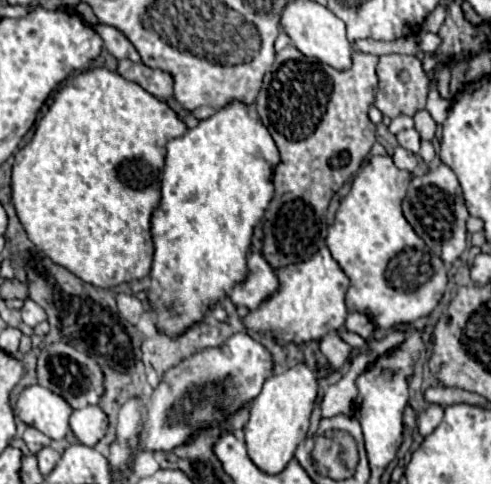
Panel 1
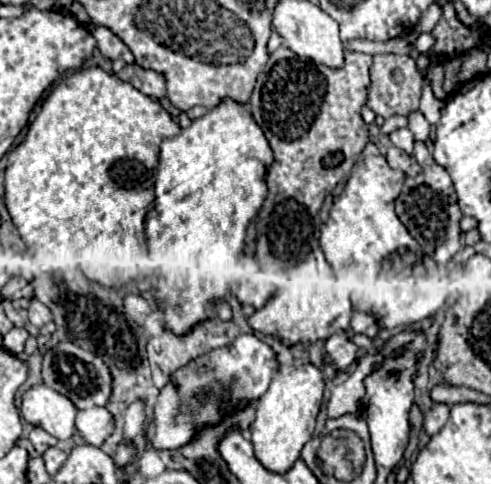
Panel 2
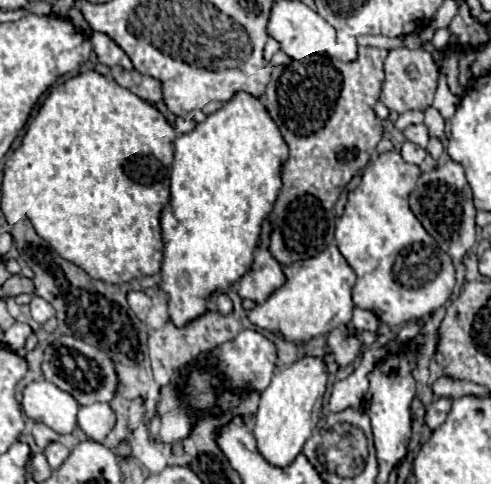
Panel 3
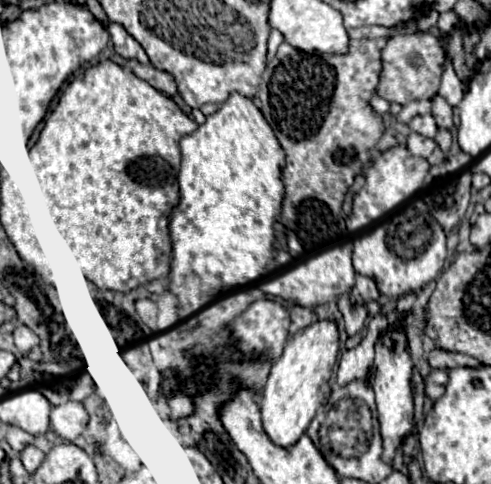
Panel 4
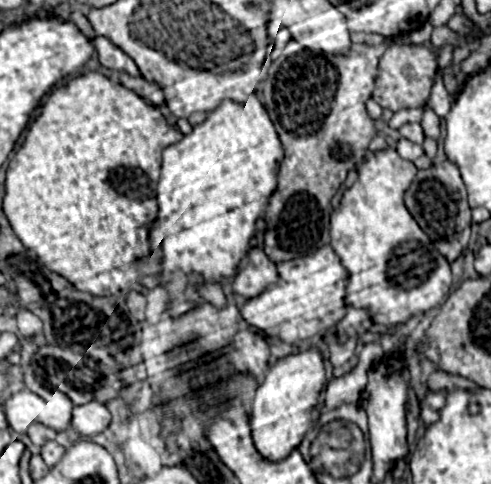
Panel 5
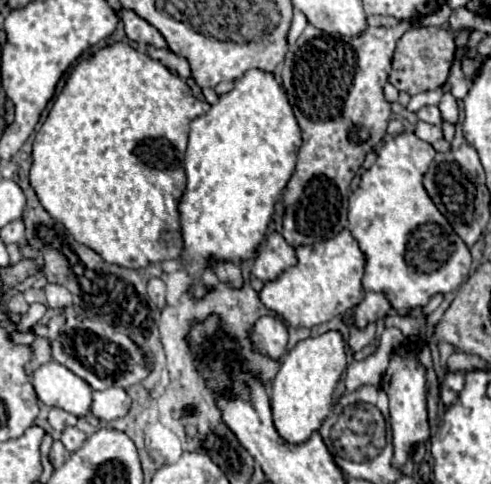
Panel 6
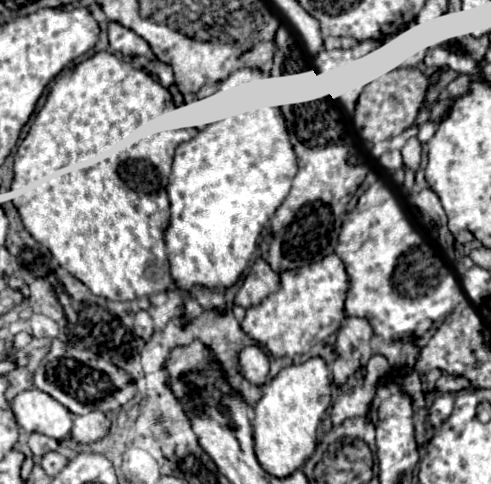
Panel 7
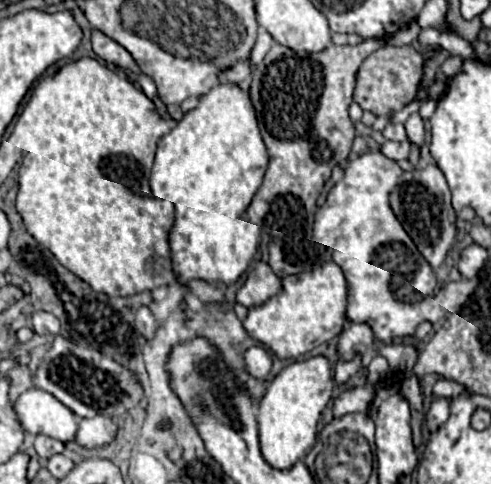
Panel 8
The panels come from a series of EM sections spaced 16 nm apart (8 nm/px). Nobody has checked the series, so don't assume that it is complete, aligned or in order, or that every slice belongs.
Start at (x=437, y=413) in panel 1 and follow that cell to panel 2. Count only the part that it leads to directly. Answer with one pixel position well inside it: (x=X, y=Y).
(x=434, y=421)

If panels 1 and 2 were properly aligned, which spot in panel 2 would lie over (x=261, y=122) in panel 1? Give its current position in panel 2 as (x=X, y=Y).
(x=255, y=122)

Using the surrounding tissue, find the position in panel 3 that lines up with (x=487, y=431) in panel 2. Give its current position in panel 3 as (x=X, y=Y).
(x=490, y=426)

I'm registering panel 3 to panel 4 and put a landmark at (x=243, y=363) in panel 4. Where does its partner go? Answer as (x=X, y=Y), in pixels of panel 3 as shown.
(x=235, y=387)

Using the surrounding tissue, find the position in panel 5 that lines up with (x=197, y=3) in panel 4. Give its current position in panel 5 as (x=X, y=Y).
(x=195, y=12)

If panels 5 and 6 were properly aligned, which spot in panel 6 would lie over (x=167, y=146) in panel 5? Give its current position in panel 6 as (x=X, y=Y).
(x=194, y=117)

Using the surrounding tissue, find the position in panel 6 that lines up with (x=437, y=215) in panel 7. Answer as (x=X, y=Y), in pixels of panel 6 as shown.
(x=475, y=172)

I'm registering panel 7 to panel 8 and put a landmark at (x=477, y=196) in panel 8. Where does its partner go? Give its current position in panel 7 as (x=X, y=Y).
(x=474, y=218)

